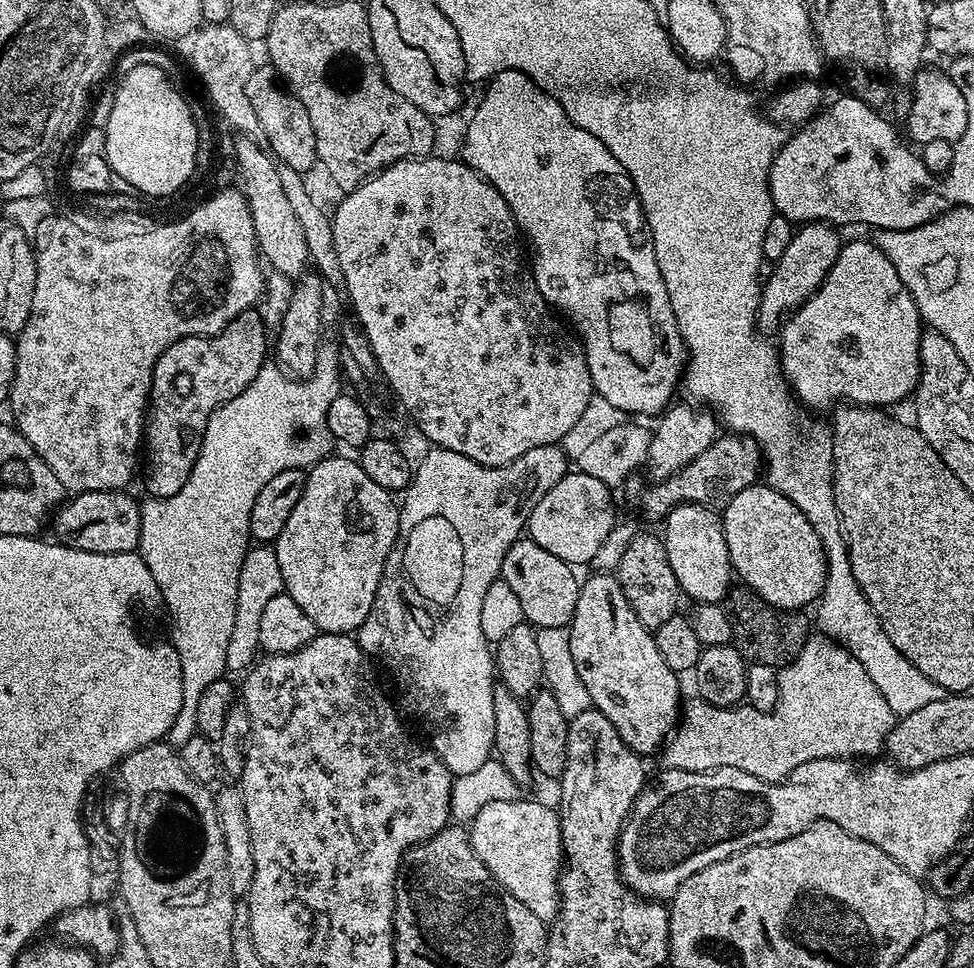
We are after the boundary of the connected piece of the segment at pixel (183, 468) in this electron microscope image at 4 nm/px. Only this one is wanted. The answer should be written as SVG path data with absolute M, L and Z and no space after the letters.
M249 310L238 314L218 334L213 336L187 336L174 342L158 358L152 375L152 395L150 407L146 412L146 456L148 452L148 477L144 484L148 487L147 495L153 500L170 498L186 486L186 478L190 478L190 470L194 470L194 462L198 458L200 437L206 430L206 422L210 414L218 406L230 402L230 398L238 398L250 382L262 370L262 366L270 356L270 332L264 326L264 319L259 311Z

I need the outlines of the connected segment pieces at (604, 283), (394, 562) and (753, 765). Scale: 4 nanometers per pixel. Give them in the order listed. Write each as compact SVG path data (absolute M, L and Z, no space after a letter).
M502 70L497 76L487 81L486 88L488 88L488 93L481 98L480 105L473 110L472 117L468 120L468 129L464 132L464 153L462 153L464 163L469 164L485 180L489 180L498 190L498 194L506 198L506 206L510 208L516 219L517 229L522 233L527 247L528 244L532 247L530 271L532 280L536 283L536 289L540 291L544 301L561 317L568 316L569 325L576 324L574 332L584 350L586 366L592 379L593 393L606 398L610 406L618 406L618 410L622 410L625 414L632 415L633 412L636 415L633 417L636 418L640 418L640 415L655 417L663 413L673 403L672 395L675 394L676 388L678 392L678 385L681 383L686 367L686 349L684 340L680 337L678 322L674 318L674 310L670 306L670 298L666 294L666 286L662 282L662 270L658 270L652 234L648 231L644 208L636 197L636 187L633 186L631 178L618 162L618 158L610 154L610 150L606 150L606 146L602 146L602 142L598 142L594 134L582 130L582 126L574 123L566 114L566 110L562 110L559 102L549 92L544 92L539 88L525 72Z
M547 444L546 446L537 446L535 450L526 450L526 454L522 454L522 458L514 458L514 462L503 464L497 468L482 466L478 462L466 458L466 454L454 454L454 450L435 446L429 447L427 450L429 452L420 461L415 461L412 482L403 493L404 504L402 500L399 505L398 538L386 558L384 576L380 579L378 594L374 594L374 606L370 606L370 614L366 614L362 626L356 629L354 639L369 658L376 662L381 660L396 675L396 684L400 687L405 702L412 707L413 714L428 727L428 732L432 735L432 741L430 741L432 751L448 767L453 777L458 777L478 770L478 766L482 766L482 762L486 762L493 755L494 652L490 647L489 640L482 634L482 602L486 599L486 590L490 590L492 583L500 579L502 558L506 558L506 550L510 550L510 546L514 546L514 542L521 539L522 533L527 529L528 519L534 506L538 506L538 502L542 502L542 498L546 498L546 490L554 490L554 486L558 486L560 479L570 471L570 460L565 456L560 444Z
M823 634L809 635L803 650L798 654L798 658L794 658L794 662L790 662L786 667L779 669L776 681L778 682L778 698L770 712L754 710L747 706L719 708L713 704L707 704L705 700L699 698L693 698L689 704L687 701L683 705L682 715L676 725L675 732L672 733L667 743L663 745L663 767L665 769L686 770L687 772L712 772L716 768L737 768L738 770L746 770L746 774L754 774L754 778L762 778L771 784L778 784L794 770L798 770L798 766L802 766L806 762L814 762L822 758L848 760L853 758L852 756L872 756L876 751L881 751L884 748L884 743L890 734L890 730L896 725L898 717L894 714L894 710L890 710L890 705L886 703L886 698L882 698L882 693L878 690L878 686L874 686L874 682L870 682L870 674L866 674L866 670L862 670L862 662L858 662L858 658L850 655L841 644L837 644L829 636Z

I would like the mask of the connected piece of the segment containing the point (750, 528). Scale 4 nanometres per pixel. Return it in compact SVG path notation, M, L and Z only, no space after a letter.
M767 483L751 484L746 490L734 494L722 508L724 522L724 537L726 550L730 554L733 573L740 576L745 585L753 588L758 595L766 598L776 608L781 610L804 610L815 605L824 591L826 582L826 558L822 550L822 542L818 542L818 534L814 534L814 526L806 522L806 514L790 502L778 490L769 488Z

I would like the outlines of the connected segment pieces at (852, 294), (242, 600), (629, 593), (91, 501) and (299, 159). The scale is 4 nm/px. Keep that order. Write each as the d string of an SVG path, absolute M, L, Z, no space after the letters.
M871 239L852 240L849 244L847 241L841 247L838 258L830 270L830 274L826 274L826 278L821 282L820 288L801 308L795 309L783 321L782 327L778 332L778 337L780 336L780 348L778 347L780 367L783 371L784 379L788 381L794 393L795 399L803 407L805 404L808 408L829 408L829 410L832 410L841 402L847 402L852 406L892 406L888 404L896 404L899 400L906 399L907 396L909 399L915 393L916 384L920 381L921 331L922 321L918 306L914 302L910 290L906 290L906 286L902 286L902 278L898 278L898 270L894 270L890 258L886 258L886 254L882 254L880 247Z
M264 542L249 547L246 558L242 562L242 570L238 574L238 606L234 610L234 630L230 633L230 643L226 646L226 669L229 673L247 673L248 669L256 663L260 652L258 625L264 607L270 602L270 598L283 592L282 566L278 566L275 547Z
M641 531L630 542L626 554L622 554L622 562L614 570L614 575L622 586L622 594L626 594L626 602L638 614L638 622L650 630L662 626L671 616L677 615L676 608L682 601L682 593L678 586L678 578L674 570L670 570L670 558L666 554L666 546L659 535Z
M127 491L78 492L65 499L55 509L50 528L56 531L55 539L70 548L86 550L94 554L122 554L135 552L140 546L140 505L139 499L127 496Z
M267 62L261 64L261 68L260 65L253 67L250 78L246 81L246 98L250 98L250 106L254 106L254 114L258 114L263 143L279 163L290 166L290 170L308 174L308 171L318 164L314 126L310 126L310 114L306 114L306 106L298 102L296 95L288 91L276 75L276 69Z

